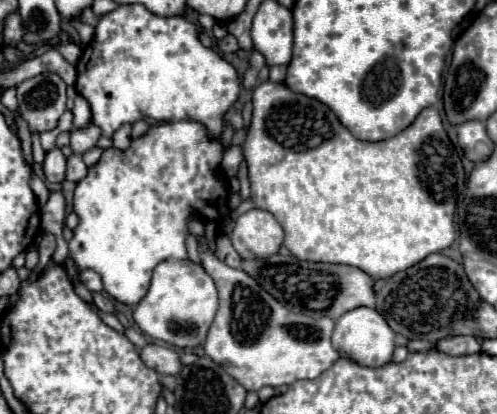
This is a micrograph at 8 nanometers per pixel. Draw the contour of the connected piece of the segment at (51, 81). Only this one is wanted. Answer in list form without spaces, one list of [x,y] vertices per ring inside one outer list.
[[[38,74],[18,86],[18,106],[32,132],[46,132],[58,126],[66,110],[66,84],[54,74]]]

